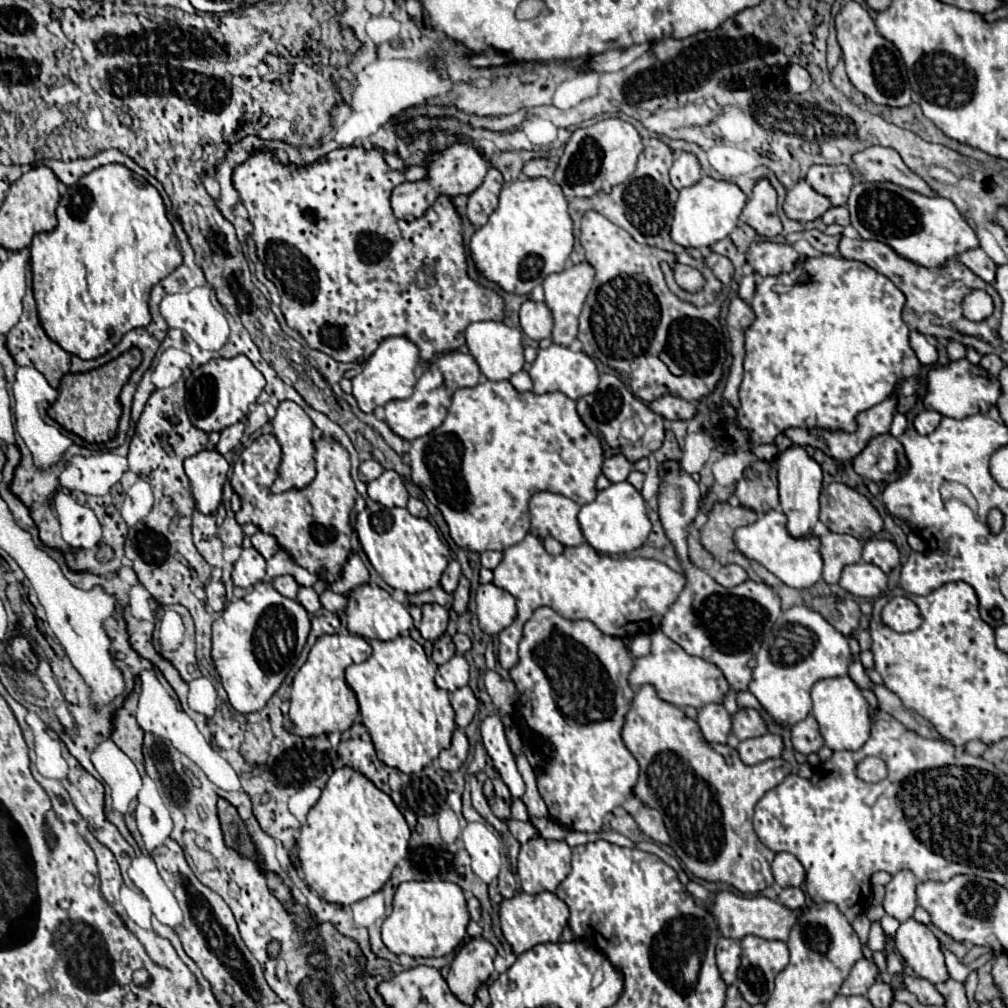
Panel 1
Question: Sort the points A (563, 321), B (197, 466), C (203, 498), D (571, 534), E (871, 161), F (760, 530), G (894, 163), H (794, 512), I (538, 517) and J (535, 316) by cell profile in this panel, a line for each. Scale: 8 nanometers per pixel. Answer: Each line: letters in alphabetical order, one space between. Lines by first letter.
A
B C
D I
E G
F
H
J

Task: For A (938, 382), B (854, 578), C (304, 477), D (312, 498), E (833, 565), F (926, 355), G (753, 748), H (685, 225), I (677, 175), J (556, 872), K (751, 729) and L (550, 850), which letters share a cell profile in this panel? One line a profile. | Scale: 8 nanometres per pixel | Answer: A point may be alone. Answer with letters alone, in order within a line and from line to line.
A
B
C
D
E
F
G
H
I
J L
K

